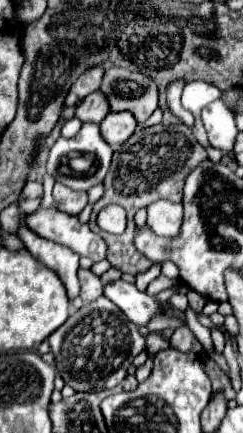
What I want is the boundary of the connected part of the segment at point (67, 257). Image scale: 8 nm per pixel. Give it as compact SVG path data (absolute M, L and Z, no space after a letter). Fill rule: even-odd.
M20 212L18 238L24 242L24 246L30 250L30 254L36 260L50 266L62 278L70 300L74 300L80 294L80 284L78 284L78 276L76 276L80 256L62 244L56 244L52 240L46 240L46 238L40 238L38 234L34 234L26 226L26 214L24 212Z

